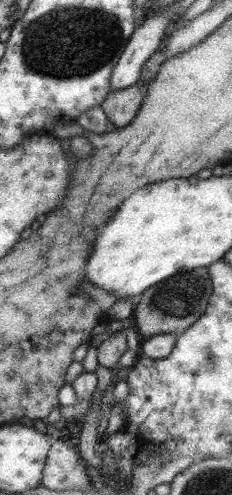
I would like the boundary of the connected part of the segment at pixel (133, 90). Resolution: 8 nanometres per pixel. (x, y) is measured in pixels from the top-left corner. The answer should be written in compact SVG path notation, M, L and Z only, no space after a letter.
M133 85L109 93L101 107L109 122L120 128L131 124L143 103L144 97L141 90Z

